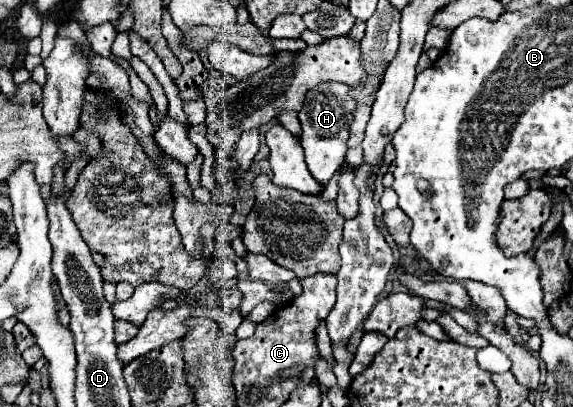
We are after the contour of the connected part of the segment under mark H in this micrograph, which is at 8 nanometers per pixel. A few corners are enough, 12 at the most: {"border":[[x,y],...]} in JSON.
{"border":[[317,84],[299,112],[311,176],[327,186],[345,162],[353,98]]}

